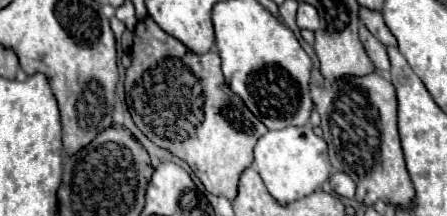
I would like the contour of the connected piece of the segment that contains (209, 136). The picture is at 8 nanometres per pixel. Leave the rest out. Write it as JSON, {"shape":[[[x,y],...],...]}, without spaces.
{"shape":[[[151,17],[135,25],[131,67],[125,75],[127,107],[135,125],[159,147],[187,161],[205,189],[235,199],[241,173],[253,163],[253,147],[267,127],[225,83],[215,51],[197,55],[165,33]]]}

